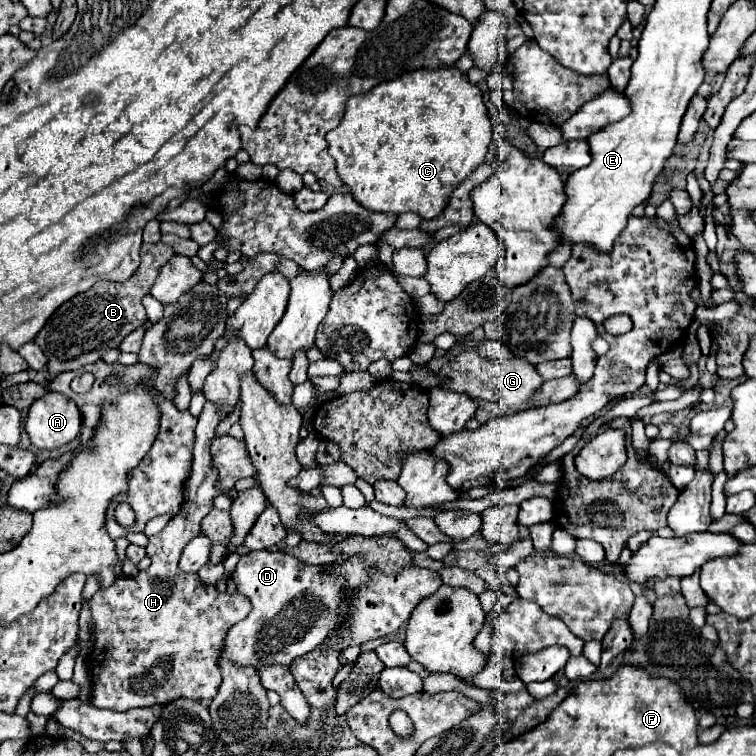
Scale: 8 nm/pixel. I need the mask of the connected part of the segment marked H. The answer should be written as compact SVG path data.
M212 403L204 405L204 411L196 425L196 445L192 459L192 473L188 479L188 499L182 505L182 513L174 517L158 535L150 537L146 547L152 557L152 565L140 571L136 577L128 577L124 581L114 581L114 585L100 589L90 599L90 611L96 625L96 641L90 653L90 669L92 669L92 705L100 709L112 711L128 711L134 707L150 707L156 703L172 701L176 697L198 699L202 703L210 703L220 687L220 667L216 659L216 651L220 651L220 643L224 643L224 635L228 629L242 621L250 613L250 601L240 593L218 593L214 585L204 585L196 573L180 571L178 561L184 545L198 537L200 521L210 513L212 499L220 493L216 489L216 469L210 465L210 443L214 439L216 425L224 419Z

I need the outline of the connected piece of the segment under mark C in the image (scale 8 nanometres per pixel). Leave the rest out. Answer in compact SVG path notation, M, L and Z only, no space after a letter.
M448 65L448 67L440 67L440 69L416 69L416 71L404 73L404 75L396 77L388 83L382 83L382 85L374 87L372 91L366 91L364 95L350 97L346 103L346 111L344 111L340 125L336 129L328 131L326 141L328 141L328 153L336 161L336 169L338 169L340 179L350 187L354 199L360 205L364 205L370 211L382 211L382 213L394 213L396 215L412 211L412 213L422 215L424 219L434 219L446 207L448 197L452 193L452 187L456 187L456 183L462 183L472 173L472 167L480 165L486 159L488 145L490 145L490 119L488 119L480 89L474 83L470 83L468 75L458 71L456 65Z

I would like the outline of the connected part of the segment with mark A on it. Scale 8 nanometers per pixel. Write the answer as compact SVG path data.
M48 391L28 409L26 431L38 449L58 449L68 445L80 433L82 415L72 399Z

